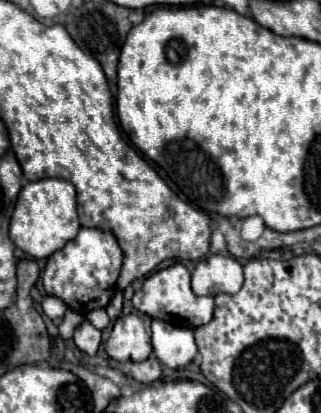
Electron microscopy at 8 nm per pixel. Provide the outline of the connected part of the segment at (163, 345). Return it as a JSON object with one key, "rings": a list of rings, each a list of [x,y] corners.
{"rings":[[[152,321],[152,347],[158,361],[166,367],[184,367],[196,355],[194,333],[188,327],[174,327],[168,321]]]}

